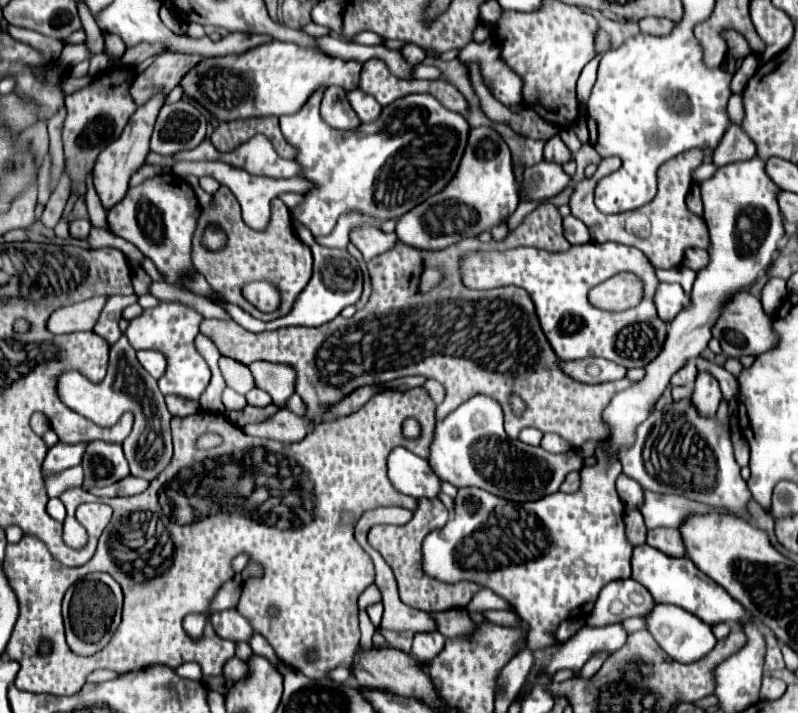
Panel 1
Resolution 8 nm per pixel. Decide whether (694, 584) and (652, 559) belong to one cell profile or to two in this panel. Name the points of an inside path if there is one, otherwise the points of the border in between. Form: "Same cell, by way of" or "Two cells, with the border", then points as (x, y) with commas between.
Same cell, by way of (684, 584)

